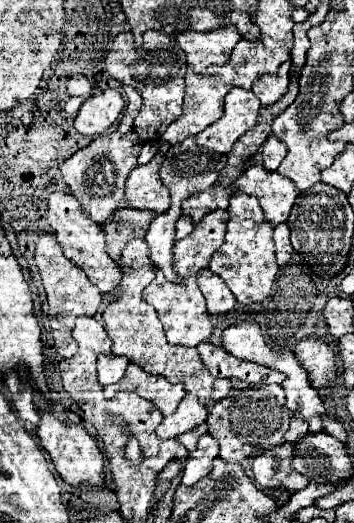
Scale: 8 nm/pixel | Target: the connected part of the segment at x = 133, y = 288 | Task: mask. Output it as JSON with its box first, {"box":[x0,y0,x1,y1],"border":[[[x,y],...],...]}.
{"box":[102,236,232,408],"border":[[[134,236],[124,246],[124,250],[120,254],[120,262],[124,264],[122,280],[116,286],[116,290],[120,290],[120,292],[118,292],[118,296],[114,296],[114,300],[102,312],[102,324],[108,332],[108,336],[112,338],[112,352],[118,356],[126,356],[130,362],[142,366],[150,374],[160,374],[160,376],[168,378],[170,382],[182,382],[186,392],[196,394],[198,400],[208,408],[214,402],[226,398],[232,388],[232,380],[230,378],[214,378],[208,372],[208,368],[202,364],[196,348],[170,344],[164,336],[164,328],[162,328],[162,322],[158,320],[158,314],[154,312],[154,308],[150,308],[142,300],[142,290],[154,278],[154,274],[150,270],[152,262],[150,262],[148,244],[140,236]]]}

